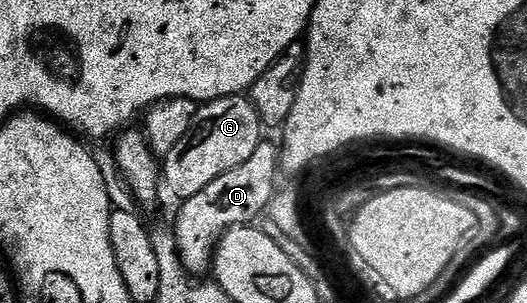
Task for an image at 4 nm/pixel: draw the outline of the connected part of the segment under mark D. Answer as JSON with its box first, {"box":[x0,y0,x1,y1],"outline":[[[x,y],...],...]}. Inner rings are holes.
{"box":[171,141,282,277],"outline":[[[263,141],[239,165],[223,177],[215,177],[207,189],[195,193],[195,197],[184,200],[177,211],[177,224],[172,224],[171,230],[177,238],[177,256],[194,277],[205,277],[213,270],[213,256],[217,254],[217,247],[221,238],[232,227],[243,227],[261,219],[270,210],[273,196],[279,190],[277,171],[282,170],[281,152],[276,142]]]}

